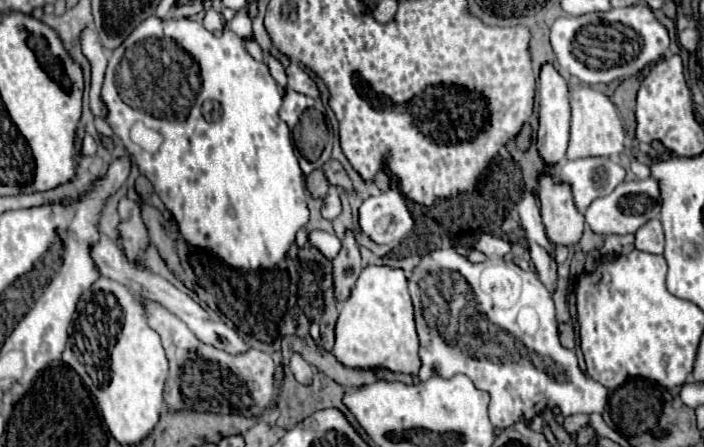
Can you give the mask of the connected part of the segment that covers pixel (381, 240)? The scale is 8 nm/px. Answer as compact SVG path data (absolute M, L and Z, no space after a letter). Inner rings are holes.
M391 189L361 203L359 225L371 241L379 245L393 245L413 229L413 219L403 195L397 189Z

